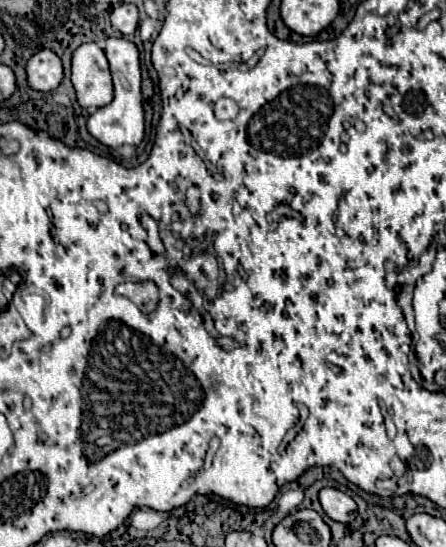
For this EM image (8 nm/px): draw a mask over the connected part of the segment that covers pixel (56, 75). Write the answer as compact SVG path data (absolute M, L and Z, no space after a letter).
M43 49L35 53L27 63L27 79L29 85L37 91L53 91L61 85L63 79L63 63L57 53L51 49Z

